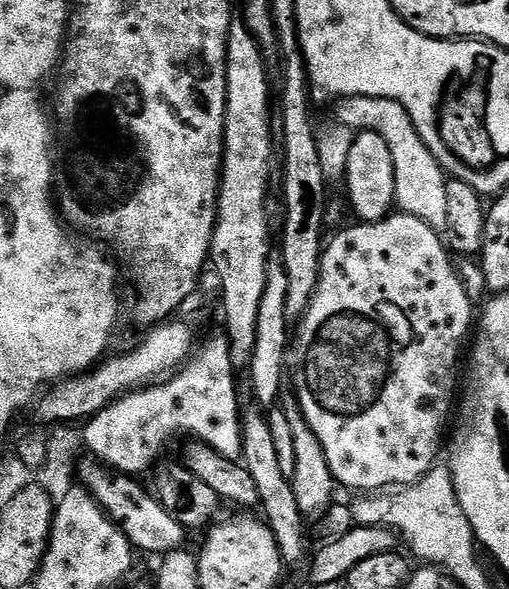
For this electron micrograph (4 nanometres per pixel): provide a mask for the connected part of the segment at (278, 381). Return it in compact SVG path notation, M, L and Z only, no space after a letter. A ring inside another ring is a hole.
M276 256L269 257L267 270L268 278L265 280L265 291L262 292L261 306L258 308L256 343L254 344L253 360L250 367L250 375L252 374L252 394L257 398L253 399L264 408L268 408L271 402L273 405L280 397L280 388L285 381L284 358L286 362L286 351L290 346L290 324L286 316L286 288L288 287L288 281L286 280L283 261Z

